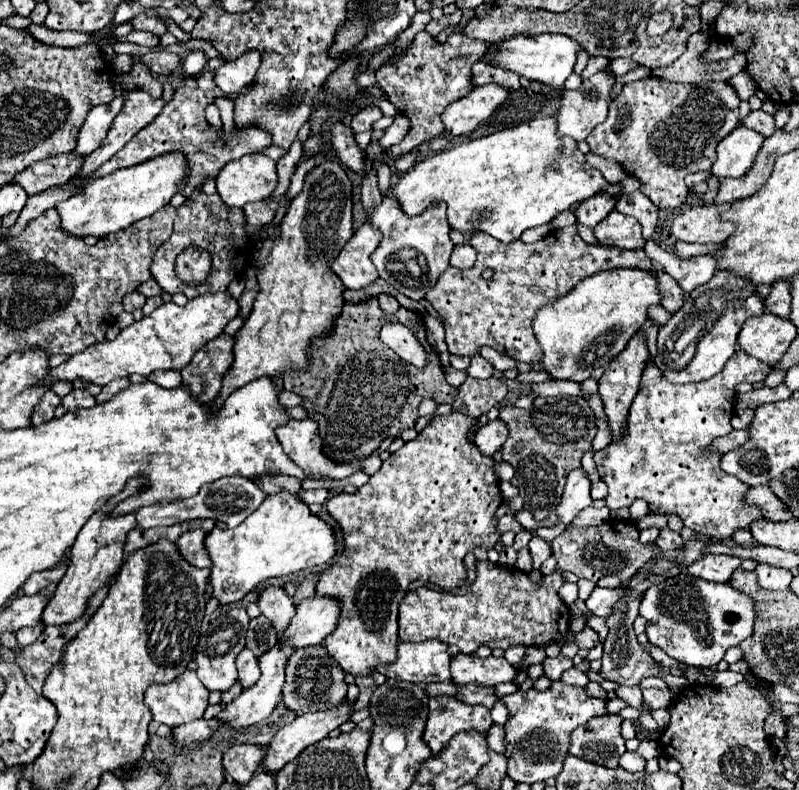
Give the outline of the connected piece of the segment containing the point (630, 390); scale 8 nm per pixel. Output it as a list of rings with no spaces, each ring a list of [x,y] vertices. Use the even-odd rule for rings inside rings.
[[[644,330],[636,332],[636,336],[632,336],[632,340],[626,344],[626,350],[620,352],[620,356],[616,356],[606,372],[602,374],[602,378],[598,380],[598,394],[604,400],[604,412],[608,416],[608,424],[612,430],[612,438],[618,438],[624,432],[626,426],[626,416],[628,416],[628,408],[638,392],[638,384],[642,378],[642,372],[646,368],[646,360],[648,360],[648,348],[646,348],[646,338],[644,338]]]

